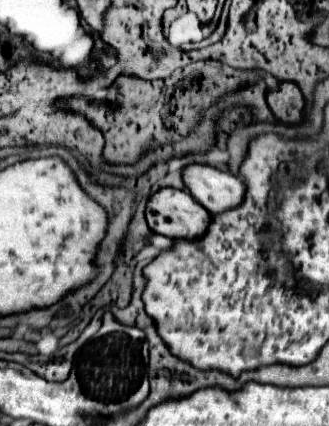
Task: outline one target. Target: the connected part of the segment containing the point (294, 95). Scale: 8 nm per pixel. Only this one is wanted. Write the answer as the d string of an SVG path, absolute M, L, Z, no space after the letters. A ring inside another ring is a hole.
M282 82L278 92L268 92L268 106L284 124L298 124L304 120L306 100L294 82Z

